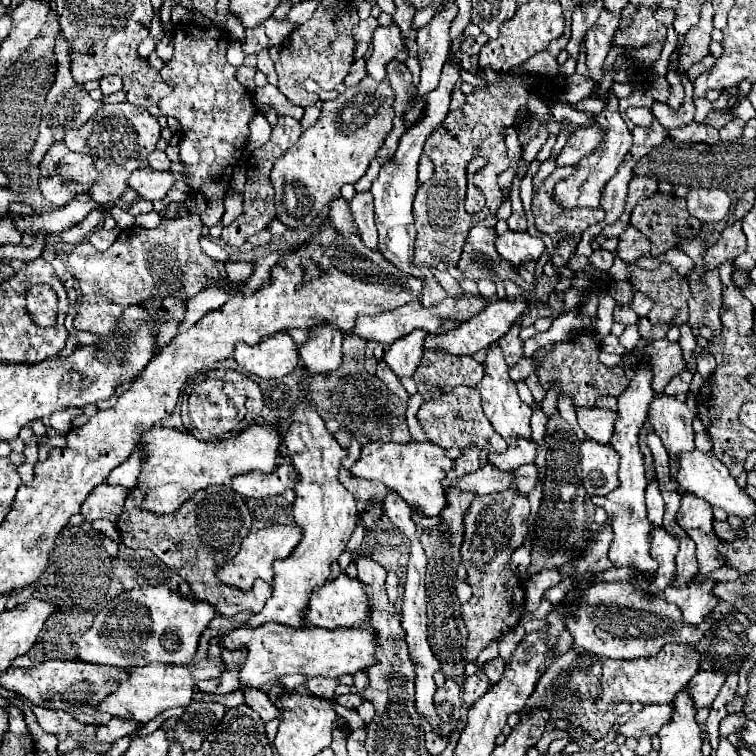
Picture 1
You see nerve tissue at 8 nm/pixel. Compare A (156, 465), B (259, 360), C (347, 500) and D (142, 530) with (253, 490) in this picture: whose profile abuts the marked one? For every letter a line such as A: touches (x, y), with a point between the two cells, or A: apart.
A: touches (258, 470)
B: apart
C: touches (296, 472)
D: touches (239, 494)

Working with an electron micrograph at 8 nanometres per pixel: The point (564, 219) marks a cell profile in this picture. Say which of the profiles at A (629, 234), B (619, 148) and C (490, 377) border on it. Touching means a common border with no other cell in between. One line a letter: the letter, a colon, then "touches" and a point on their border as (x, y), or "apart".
A: apart
B: touches (559, 202)
C: apart

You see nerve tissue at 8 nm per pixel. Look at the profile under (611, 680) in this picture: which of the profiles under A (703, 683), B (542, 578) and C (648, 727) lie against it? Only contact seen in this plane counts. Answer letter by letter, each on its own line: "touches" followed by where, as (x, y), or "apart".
A: touches (690, 680)
B: apart
C: touches (658, 704)

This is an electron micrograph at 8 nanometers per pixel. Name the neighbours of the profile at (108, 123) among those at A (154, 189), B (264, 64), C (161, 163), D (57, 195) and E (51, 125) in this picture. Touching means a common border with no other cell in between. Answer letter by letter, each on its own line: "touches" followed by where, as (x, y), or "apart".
A: touches (132, 171)
B: apart
C: touches (148, 155)
D: touches (93, 163)
E: touches (83, 124)

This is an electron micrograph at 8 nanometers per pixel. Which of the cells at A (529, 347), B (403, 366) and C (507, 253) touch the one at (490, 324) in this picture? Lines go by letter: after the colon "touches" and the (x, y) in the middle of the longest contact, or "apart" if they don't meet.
A: apart
B: touches (423, 341)
C: apart

